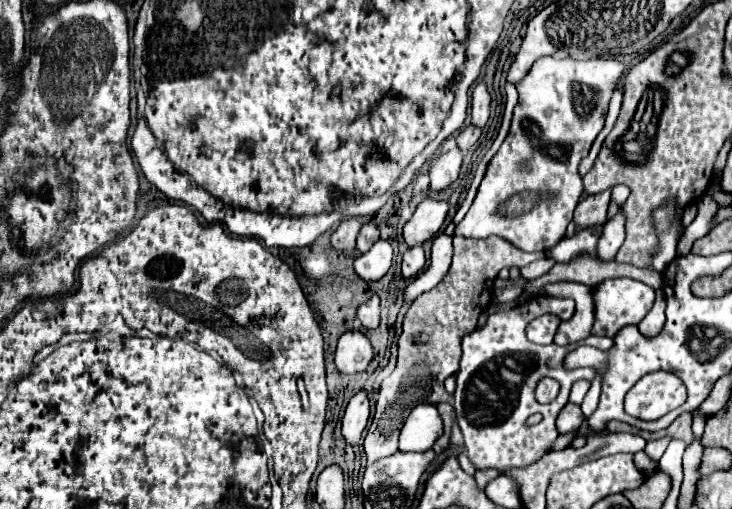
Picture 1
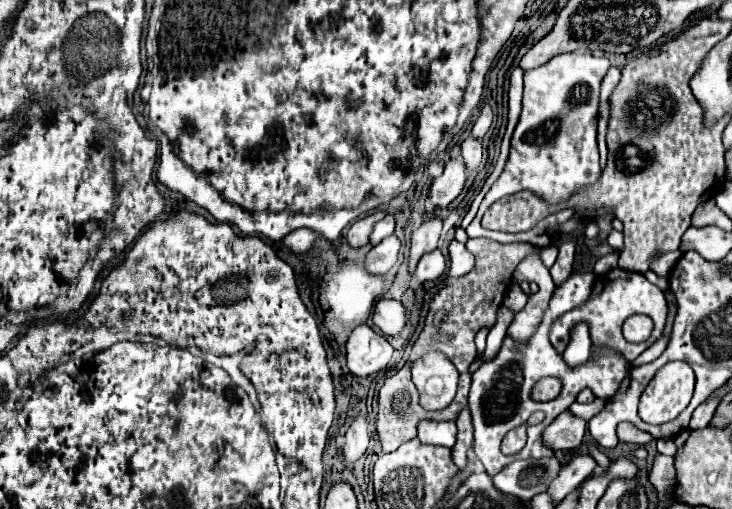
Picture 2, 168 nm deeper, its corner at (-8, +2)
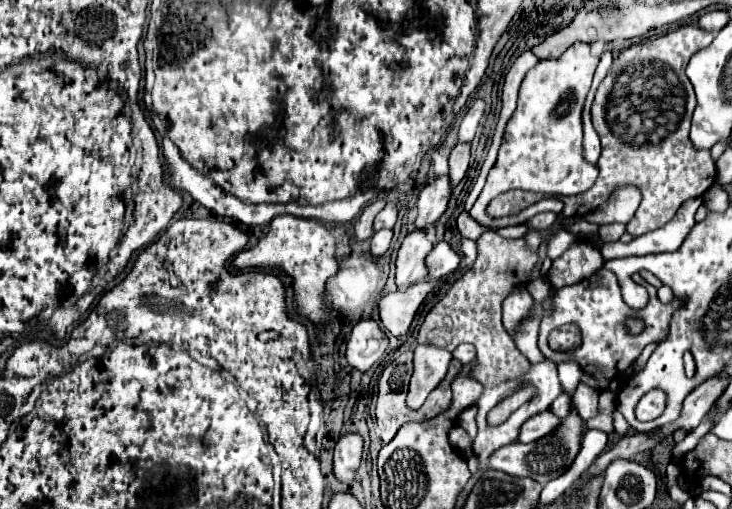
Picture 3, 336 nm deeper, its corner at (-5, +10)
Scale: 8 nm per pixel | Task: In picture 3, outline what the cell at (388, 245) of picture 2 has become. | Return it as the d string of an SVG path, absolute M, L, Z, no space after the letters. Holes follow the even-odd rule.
M381 229L381 231L377 231L377 233L371 237L371 255L373 255L373 257L385 255L385 251L389 249L391 237L393 237L393 231L391 231L391 229Z

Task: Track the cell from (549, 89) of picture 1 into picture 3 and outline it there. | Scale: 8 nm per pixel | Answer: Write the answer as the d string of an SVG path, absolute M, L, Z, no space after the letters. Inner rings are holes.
M587 43L571 45L559 59L539 61L523 79L519 89L519 103L513 117L507 123L505 137L499 149L497 163L489 171L487 183L475 201L469 215L489 229L501 229L509 225L523 225L531 217L543 211L561 213L563 203L559 199L543 199L529 209L513 215L509 219L491 219L485 215L489 201L509 189L525 189L543 195L577 195L587 191L597 175L599 167L583 159L583 129L581 129L581 111L585 105L587 91L591 87L593 73L597 69L599 57L591 53Z

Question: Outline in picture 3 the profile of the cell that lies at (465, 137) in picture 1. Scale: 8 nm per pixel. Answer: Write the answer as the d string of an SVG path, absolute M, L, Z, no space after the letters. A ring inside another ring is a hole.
M457 143L449 157L449 177L453 183L459 183L465 177L469 169L469 159L471 159L471 143Z

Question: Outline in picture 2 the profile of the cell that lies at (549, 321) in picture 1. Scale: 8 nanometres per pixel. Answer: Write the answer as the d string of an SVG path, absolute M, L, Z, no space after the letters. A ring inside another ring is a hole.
M612 269L606 275L596 277L594 285L592 285L592 293L588 297L588 301L580 307L580 309L572 309L568 313L564 313L550 331L550 343L554 345L556 351L564 353L568 341L570 341L570 333L574 329L574 325L578 323L586 323L588 331L590 331L590 339L592 339L592 347L604 347L604 349L612 349L616 353L620 353L628 363L632 363L642 351L646 351L660 335L666 323L666 313L668 313L668 305L664 299L664 293L660 289L656 289L656 285L652 285L644 275L640 273L632 273L632 271L624 271L624 269ZM634 313L644 313L654 321L654 331L650 335L650 339L646 343L629 343L624 339L622 334L622 325L630 315Z

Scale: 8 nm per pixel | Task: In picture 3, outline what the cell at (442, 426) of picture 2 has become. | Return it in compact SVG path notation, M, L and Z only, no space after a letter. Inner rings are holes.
M459 425L451 427L451 431L449 431L449 441L451 441L451 445L457 447L457 449L467 449L467 447L471 447L471 439L467 437L467 433L465 433Z

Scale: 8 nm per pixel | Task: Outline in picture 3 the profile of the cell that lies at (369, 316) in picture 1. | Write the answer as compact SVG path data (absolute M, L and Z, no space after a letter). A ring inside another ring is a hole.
M431 279L409 285L405 291L393 291L383 295L383 299L379 301L379 317L383 327L389 329L393 335L405 335L415 317L415 311L433 289L433 285L435 281Z

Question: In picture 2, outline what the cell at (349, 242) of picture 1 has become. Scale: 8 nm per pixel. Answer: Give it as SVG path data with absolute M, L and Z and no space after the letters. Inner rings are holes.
M374 211L374 213L366 215L364 219L358 219L358 221L350 227L350 231L348 231L348 235L346 235L348 243L350 243L352 247L364 247L364 245L368 243L368 237L370 237L374 225L376 225L380 219L384 219L384 217L386 217L384 211Z

